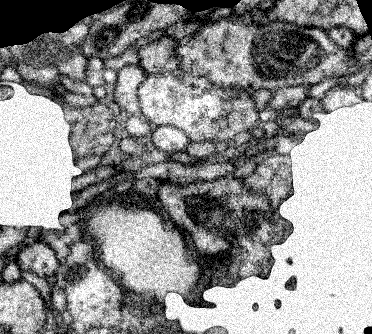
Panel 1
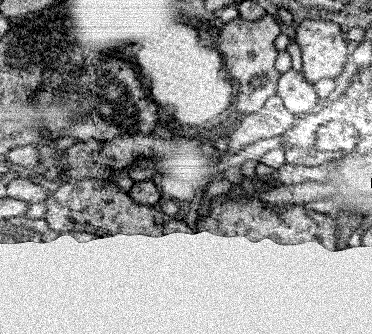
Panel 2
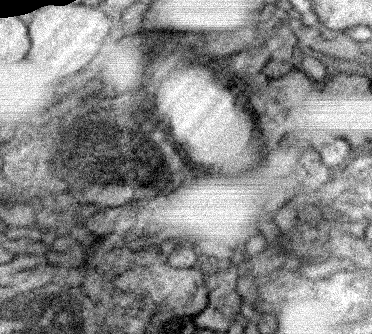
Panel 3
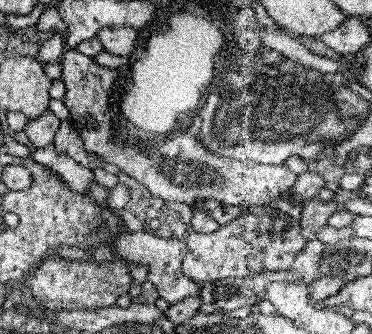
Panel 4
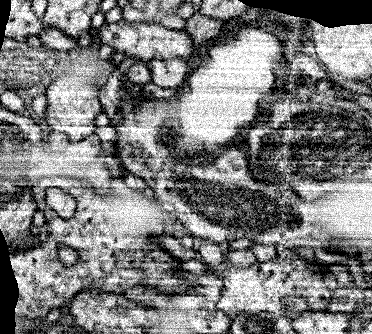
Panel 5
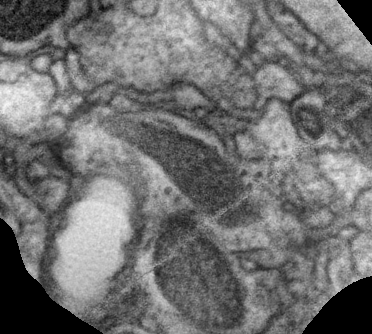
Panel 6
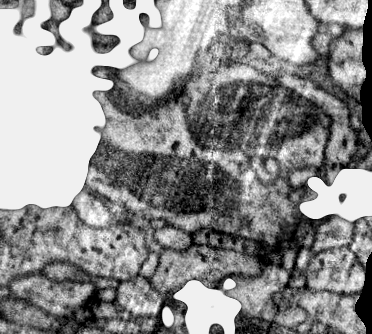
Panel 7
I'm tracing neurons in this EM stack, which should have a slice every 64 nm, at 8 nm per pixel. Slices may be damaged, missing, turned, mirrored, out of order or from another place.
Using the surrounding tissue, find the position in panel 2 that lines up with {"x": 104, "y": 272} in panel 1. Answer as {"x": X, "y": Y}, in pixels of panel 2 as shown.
{"x": 235, "y": 72}

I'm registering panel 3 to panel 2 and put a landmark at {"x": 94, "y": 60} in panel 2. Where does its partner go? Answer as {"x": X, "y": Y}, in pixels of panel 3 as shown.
{"x": 127, "y": 123}

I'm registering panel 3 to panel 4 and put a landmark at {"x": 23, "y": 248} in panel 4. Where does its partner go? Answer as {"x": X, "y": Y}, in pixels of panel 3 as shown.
{"x": 363, "y": 262}

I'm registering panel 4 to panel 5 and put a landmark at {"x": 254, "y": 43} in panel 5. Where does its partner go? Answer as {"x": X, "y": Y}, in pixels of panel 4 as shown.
{"x": 206, "y": 10}

